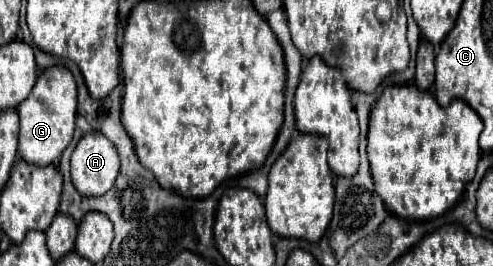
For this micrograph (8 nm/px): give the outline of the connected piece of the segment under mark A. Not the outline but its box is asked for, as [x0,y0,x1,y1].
[72,130,120,196]

